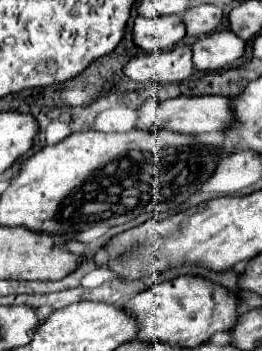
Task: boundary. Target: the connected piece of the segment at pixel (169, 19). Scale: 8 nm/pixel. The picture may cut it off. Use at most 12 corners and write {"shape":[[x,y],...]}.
{"shape":[[182,16],[134,20],[146,52],[174,48],[186,36]]}

